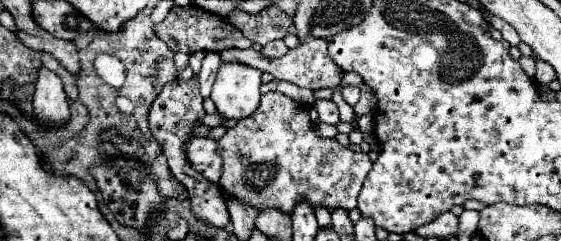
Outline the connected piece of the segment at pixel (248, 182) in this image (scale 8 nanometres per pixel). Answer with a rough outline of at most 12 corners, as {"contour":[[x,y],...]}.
{"contour":[[278,91],[218,139],[256,209],[354,209],[372,161]]}

